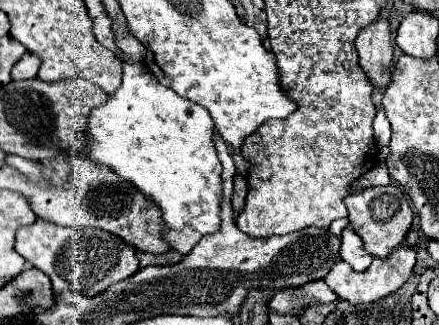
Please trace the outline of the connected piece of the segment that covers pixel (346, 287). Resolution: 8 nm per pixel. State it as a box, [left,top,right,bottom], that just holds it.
[324,246,416,304]

